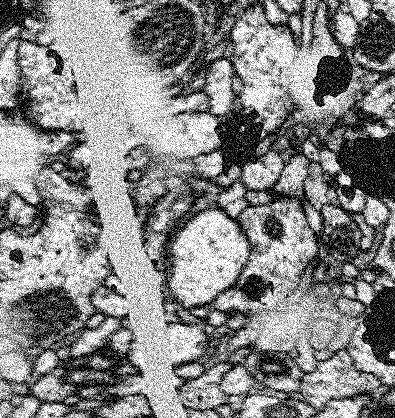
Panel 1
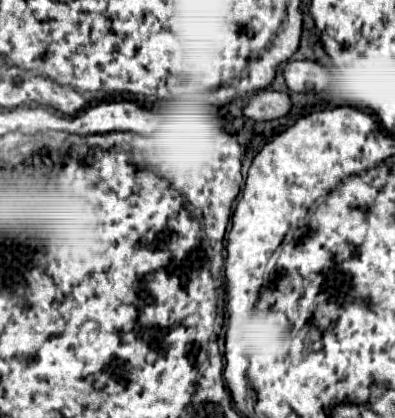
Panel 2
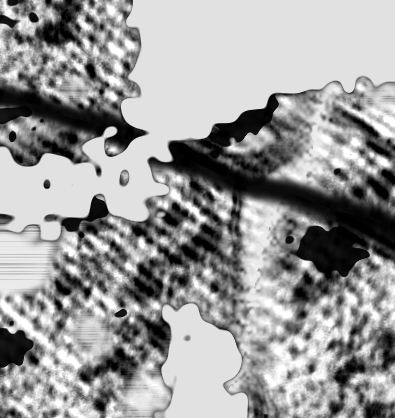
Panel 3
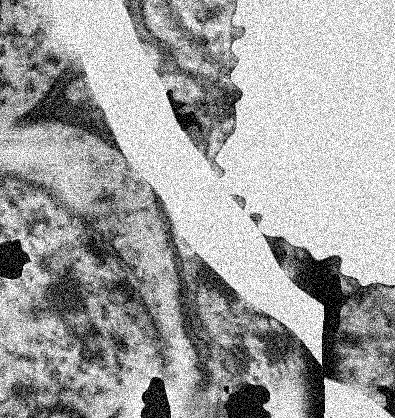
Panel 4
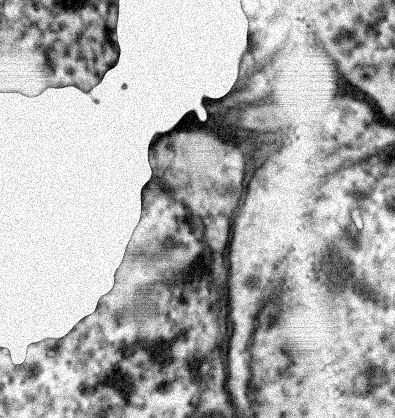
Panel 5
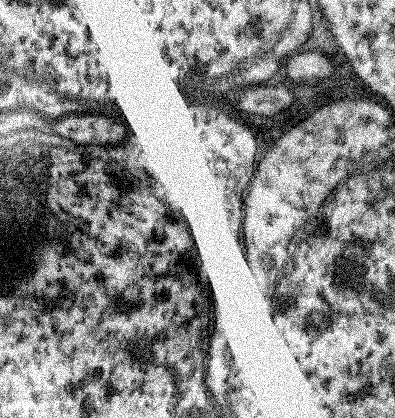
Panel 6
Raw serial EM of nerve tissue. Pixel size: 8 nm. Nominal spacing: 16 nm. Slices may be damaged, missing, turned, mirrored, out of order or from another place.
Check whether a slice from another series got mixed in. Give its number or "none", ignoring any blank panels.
1

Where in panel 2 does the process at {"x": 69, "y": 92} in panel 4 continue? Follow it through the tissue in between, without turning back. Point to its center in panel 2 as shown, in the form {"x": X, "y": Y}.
{"x": 307, "y": 76}

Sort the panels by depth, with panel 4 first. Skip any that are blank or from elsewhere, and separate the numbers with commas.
4, 2, 5, 3, 6

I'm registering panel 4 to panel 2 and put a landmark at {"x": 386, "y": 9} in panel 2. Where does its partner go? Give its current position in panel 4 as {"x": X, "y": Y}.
{"x": 10, "y": 21}

